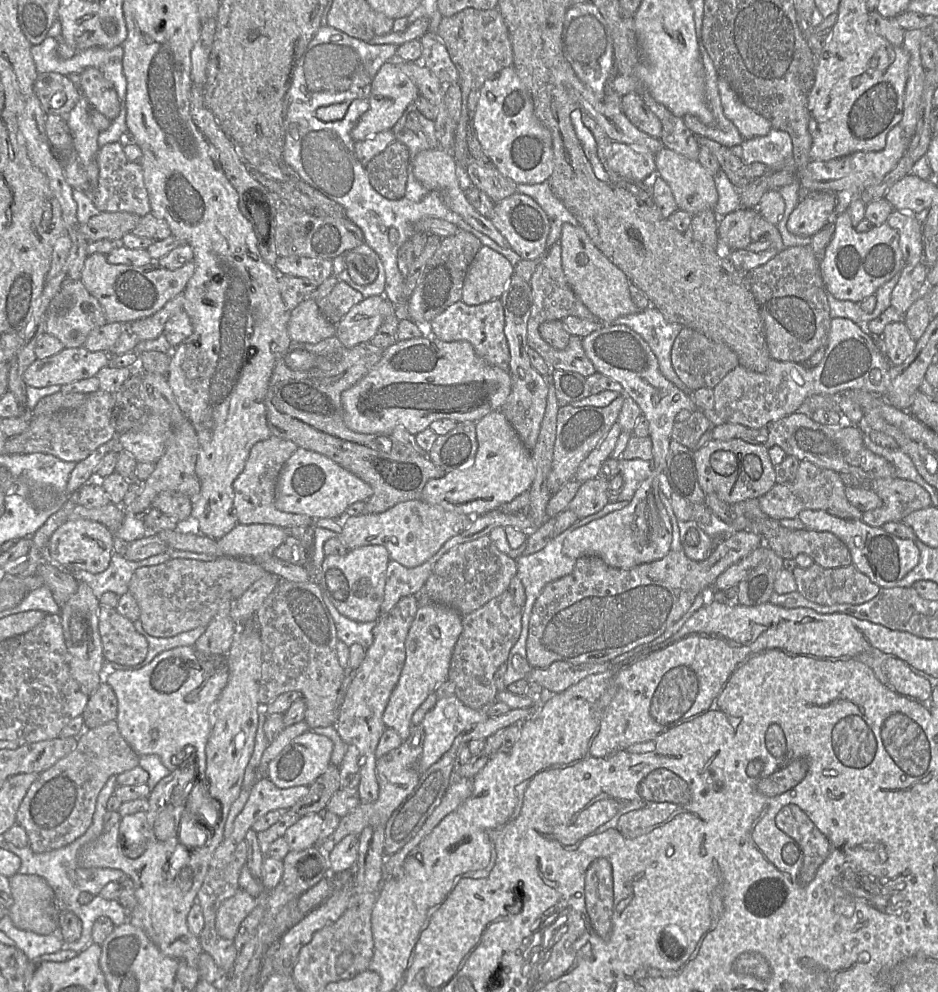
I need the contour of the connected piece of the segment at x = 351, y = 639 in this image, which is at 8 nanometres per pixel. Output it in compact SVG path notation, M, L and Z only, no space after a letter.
M324 591L322 592L324 602L334 620L339 640L343 641L349 647L354 643L358 643L365 649L368 649L373 644L373 629L378 620L371 622L357 622L351 620L339 613L329 597Z

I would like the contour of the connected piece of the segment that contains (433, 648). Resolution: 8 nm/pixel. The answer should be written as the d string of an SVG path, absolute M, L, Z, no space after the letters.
M430 602L418 609L405 641L404 667L382 716L385 726L394 729L403 740L410 735L414 712L449 679L454 647L462 630L461 614L448 606Z

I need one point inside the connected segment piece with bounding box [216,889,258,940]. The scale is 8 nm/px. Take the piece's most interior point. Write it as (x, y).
(232, 912)

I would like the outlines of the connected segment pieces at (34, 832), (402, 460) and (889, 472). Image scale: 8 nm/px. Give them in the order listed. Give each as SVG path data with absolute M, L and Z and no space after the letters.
M116 719L97 728L85 728L75 750L40 773L20 805L16 823L26 830L31 849L44 853L81 837L92 823L97 797L108 779L137 767L139 759L120 734Z
M336 335L318 343L292 341L287 354L298 349L314 355L315 365L307 370L296 370L288 367L283 358L278 359L275 363L265 397L267 423L271 434L290 440L300 448L330 458L368 483L373 493L365 501L364 513L378 514L387 511L400 502L421 500L422 490L427 481L442 478L447 472L434 464L428 456L422 456L412 448L407 448L403 444L392 441L390 436L355 432L350 430L344 422L344 410L341 402L342 392L363 378L380 361L385 350L372 345L370 342L346 348Z
M805 410L771 422L761 428L749 428L741 424L724 423L712 426L714 440L742 439L748 443L764 445L768 449L781 447L787 455L800 461L807 460L815 465L833 470L837 473L852 473L864 481L895 477L895 467L888 460L879 456L864 445L865 428L860 426L827 426L815 422Z

